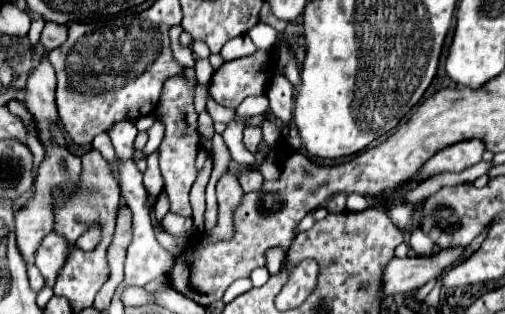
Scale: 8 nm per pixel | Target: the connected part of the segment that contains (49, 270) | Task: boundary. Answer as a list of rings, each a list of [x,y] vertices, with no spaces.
[[[49,233],[35,253],[35,265],[45,277],[45,285],[55,285],[55,277],[61,271],[65,257],[69,257],[69,241],[59,233]]]

